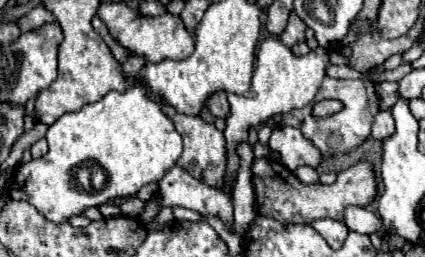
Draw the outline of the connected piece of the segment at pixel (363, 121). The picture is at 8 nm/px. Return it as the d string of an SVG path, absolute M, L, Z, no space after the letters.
M326 77L322 81L322 87L320 87L314 103L318 103L322 99L340 99L344 103L344 109L340 113L334 113L332 117L314 119L310 113L306 113L306 107L304 107L304 109L296 109L292 113L274 117L276 125L298 127L304 133L304 137L310 139L316 149L320 149L320 153L324 157L352 153L356 147L360 147L370 137L374 112L379 111L379 99L376 94L375 83L361 79L332 79L332 77Z

